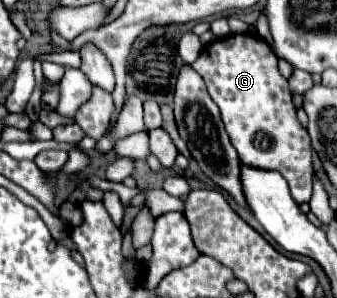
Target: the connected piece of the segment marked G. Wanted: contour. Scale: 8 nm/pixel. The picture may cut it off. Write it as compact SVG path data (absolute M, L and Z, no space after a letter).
M249 32L229 34L227 38L217 38L209 42L201 50L201 56L191 66L201 74L201 78L207 84L209 96L219 106L225 130L231 138L231 144L239 152L239 158L247 162L249 166L257 166L265 170L279 170L281 176L289 182L291 196L295 198L295 202L297 204L309 202L314 177L313 166L311 166L311 154L313 154L311 138L295 114L295 106L293 106L291 92L289 92L289 82L277 70L277 58L275 54L271 54L271 46L257 34L249 34Z

